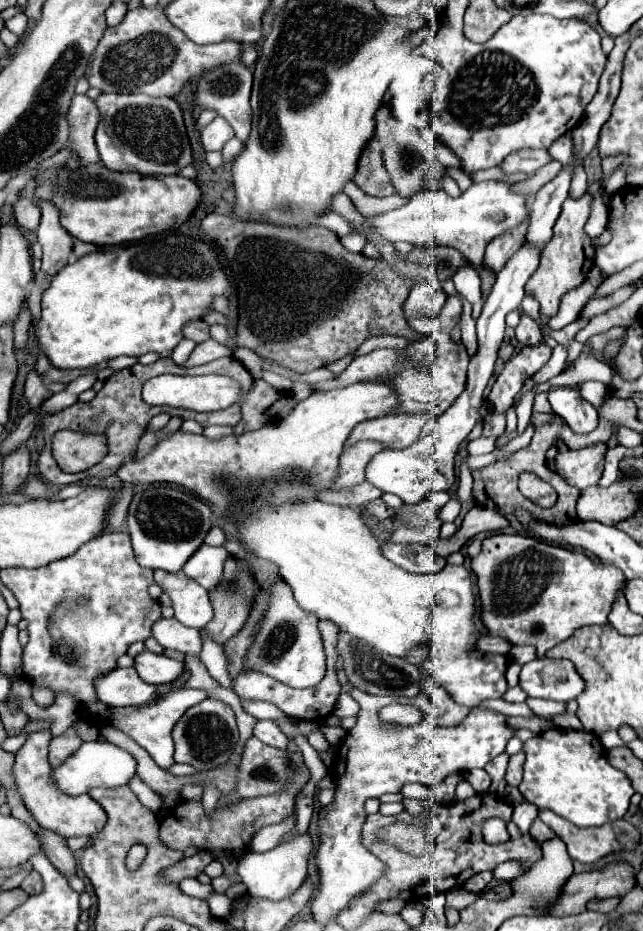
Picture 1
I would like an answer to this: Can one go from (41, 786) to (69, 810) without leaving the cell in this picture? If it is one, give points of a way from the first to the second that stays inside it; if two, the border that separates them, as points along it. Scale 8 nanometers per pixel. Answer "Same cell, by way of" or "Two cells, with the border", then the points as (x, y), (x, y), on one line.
Same cell, by way of (47, 806)

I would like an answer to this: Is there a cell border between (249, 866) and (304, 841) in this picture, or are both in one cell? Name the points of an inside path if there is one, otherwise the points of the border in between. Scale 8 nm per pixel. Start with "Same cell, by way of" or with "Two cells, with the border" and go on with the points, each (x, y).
Same cell, by way of (277, 865)

